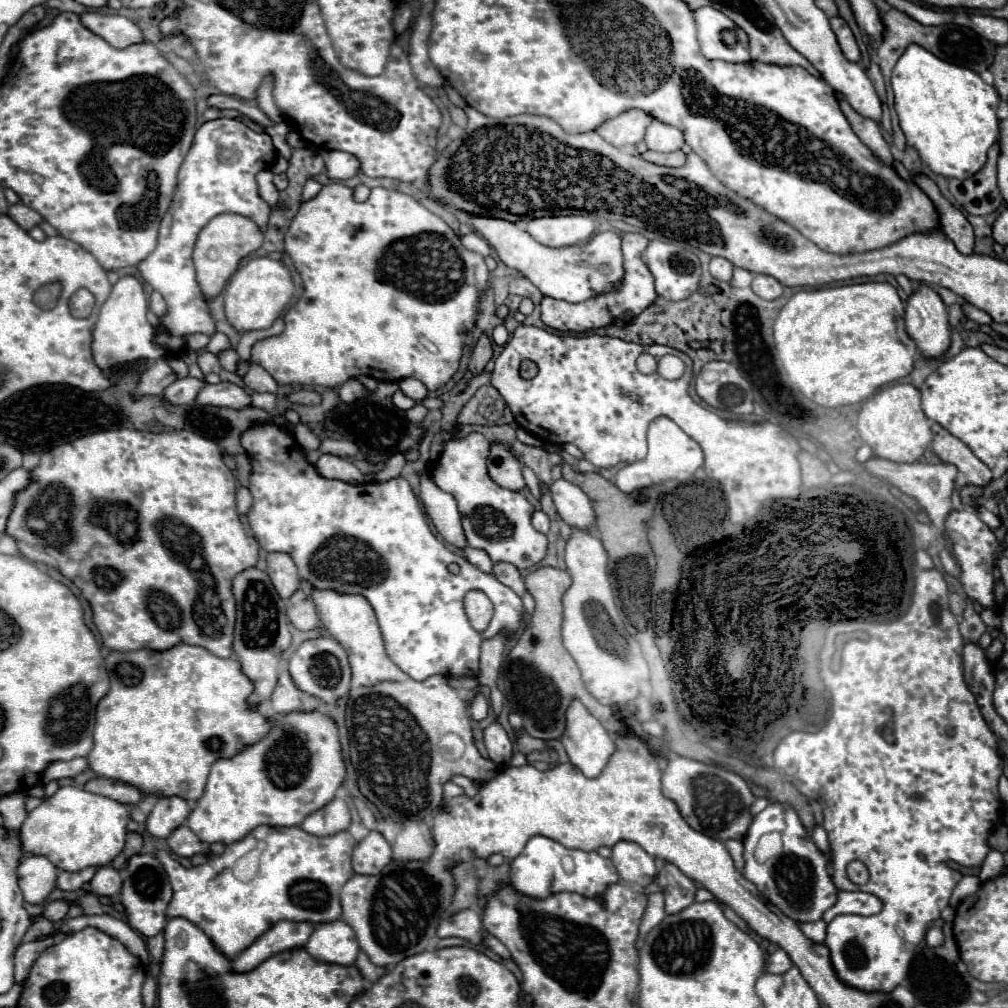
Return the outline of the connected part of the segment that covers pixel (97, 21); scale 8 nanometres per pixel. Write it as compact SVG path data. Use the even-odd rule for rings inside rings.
M88 12L88 14L82 14L80 20L88 30L102 36L114 48L128 48L132 44L144 42L142 30L126 16Z

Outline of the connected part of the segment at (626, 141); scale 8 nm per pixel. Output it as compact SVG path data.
M626 110L620 116L606 120L596 128L596 132L612 146L630 146L638 144L644 138L648 122L652 122L650 114L642 110Z

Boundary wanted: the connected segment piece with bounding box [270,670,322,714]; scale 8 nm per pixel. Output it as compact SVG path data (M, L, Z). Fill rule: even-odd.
M288 670L280 672L278 684L270 702L276 714L288 714L294 710L316 710L322 704L318 698L312 698L310 694L304 694L302 690L298 690Z

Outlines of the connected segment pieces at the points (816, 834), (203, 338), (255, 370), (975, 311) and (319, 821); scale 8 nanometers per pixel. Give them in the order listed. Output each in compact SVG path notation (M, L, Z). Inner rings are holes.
M814 828L814 830L812 830L812 840L814 840L814 844L818 846L818 850L820 850L822 854L826 854L828 858L832 858L830 844L828 844L828 836L826 836L826 830L824 830L824 828Z
M190 334L190 336L186 336L186 346L190 350L200 350L200 348L204 348L208 344L208 340L210 338L206 334Z
M250 364L250 370L246 372L246 376L242 380L254 392L276 392L278 390L278 384L274 382L274 378L256 364Z
M967 302L963 303L963 310L968 319L976 322L977 324L984 323L979 325L989 325L993 321L992 318L986 312L972 306L971 304L968 304Z
M334 798L324 808L310 814L300 828L312 836L334 836L350 826L348 804L340 798Z

